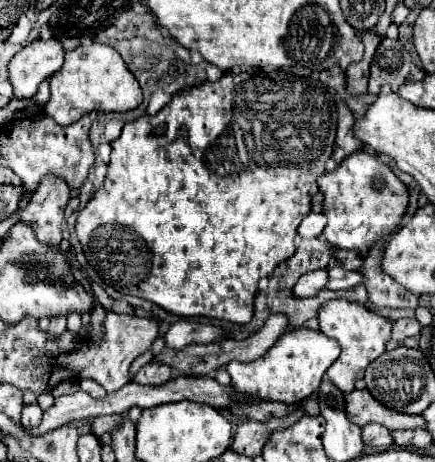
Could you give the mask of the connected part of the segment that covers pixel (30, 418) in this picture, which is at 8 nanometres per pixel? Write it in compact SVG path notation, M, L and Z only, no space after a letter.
M38 403L24 405L24 409L22 409L22 425L24 425L24 427L38 425L40 419L42 419L42 409L40 409Z

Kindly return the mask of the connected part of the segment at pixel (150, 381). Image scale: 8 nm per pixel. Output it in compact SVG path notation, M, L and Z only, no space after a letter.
M156 361L144 365L134 377L138 385L162 385L168 379L170 379L170 367L164 363L156 363Z

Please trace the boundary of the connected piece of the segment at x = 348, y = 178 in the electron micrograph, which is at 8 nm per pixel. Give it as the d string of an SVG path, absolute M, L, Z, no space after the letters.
M358 151L338 165L332 173L326 173L318 179L318 187L324 193L322 213L328 219L328 225L322 231L322 237L338 249L356 251L360 255L368 253L382 237L390 235L402 221L408 209L408 189L384 165L376 155L368 151Z

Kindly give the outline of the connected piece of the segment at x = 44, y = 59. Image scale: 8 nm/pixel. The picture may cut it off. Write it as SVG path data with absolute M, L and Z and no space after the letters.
M56 39L32 41L18 51L8 63L10 83L14 87L12 99L32 99L38 85L52 77L64 63L64 49Z

